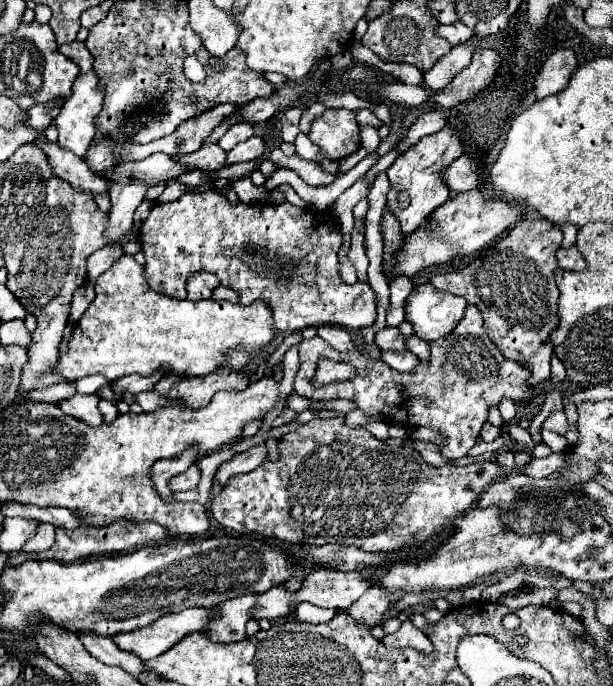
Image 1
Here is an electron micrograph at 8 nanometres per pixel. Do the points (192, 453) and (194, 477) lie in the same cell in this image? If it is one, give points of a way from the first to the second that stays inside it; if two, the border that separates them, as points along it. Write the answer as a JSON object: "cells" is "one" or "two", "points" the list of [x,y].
{"cells":"two","points":[[174,493],[170,490],[168,482],[173,477],[183,474],[192,464],[197,463]]}

